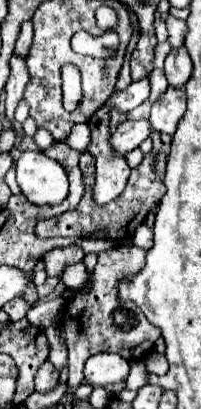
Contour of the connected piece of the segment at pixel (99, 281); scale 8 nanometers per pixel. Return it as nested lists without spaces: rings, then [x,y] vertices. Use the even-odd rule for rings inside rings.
[[[116,246],[112,250],[106,250],[104,254],[98,254],[98,264],[92,276],[92,292],[88,296],[76,296],[72,302],[66,304],[66,314],[62,318],[62,336],[68,346],[70,378],[67,385],[70,388],[82,384],[84,364],[90,356],[114,350],[126,360],[142,358],[160,338],[160,330],[146,320],[146,316],[134,302],[118,298],[118,284],[124,278],[132,278],[132,274],[138,274],[144,268],[144,258],[146,252],[136,246]]]

